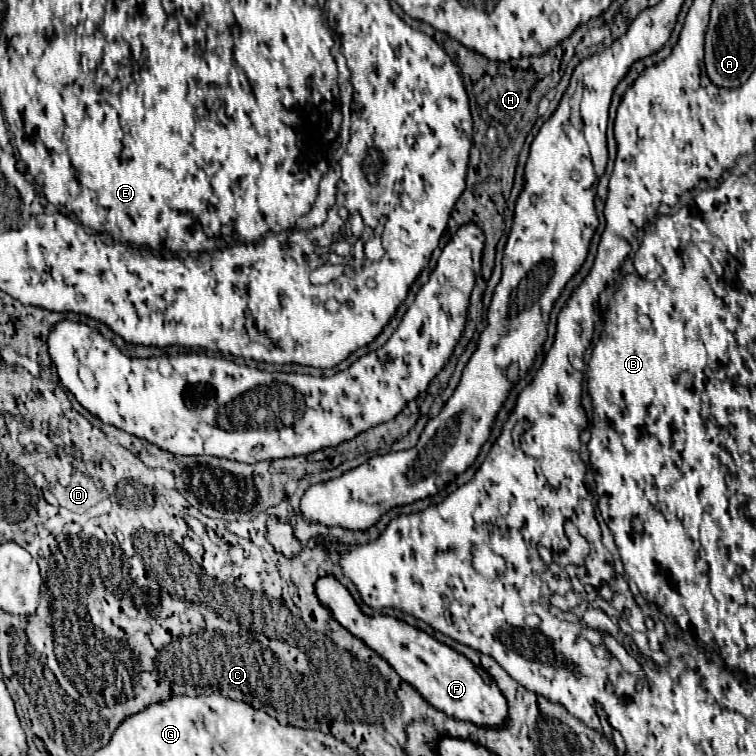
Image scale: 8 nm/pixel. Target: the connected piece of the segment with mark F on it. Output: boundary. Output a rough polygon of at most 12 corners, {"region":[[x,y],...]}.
{"region":[[335,577],[333,617],[439,711],[481,727],[509,719],[479,667],[425,631],[363,615]]}

